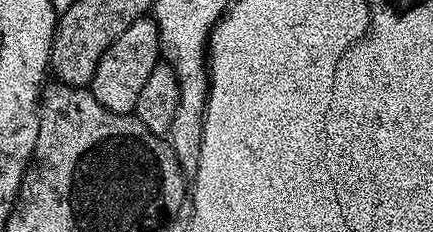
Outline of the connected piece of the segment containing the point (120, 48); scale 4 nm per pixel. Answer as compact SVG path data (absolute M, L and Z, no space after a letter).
M149 16L141 17L116 39L116 43L112 43L112 47L108 47L108 51L104 51L88 88L108 111L133 114L136 99L140 99L140 91L144 91L144 83L148 83L148 75L152 75L159 63L158 24Z

